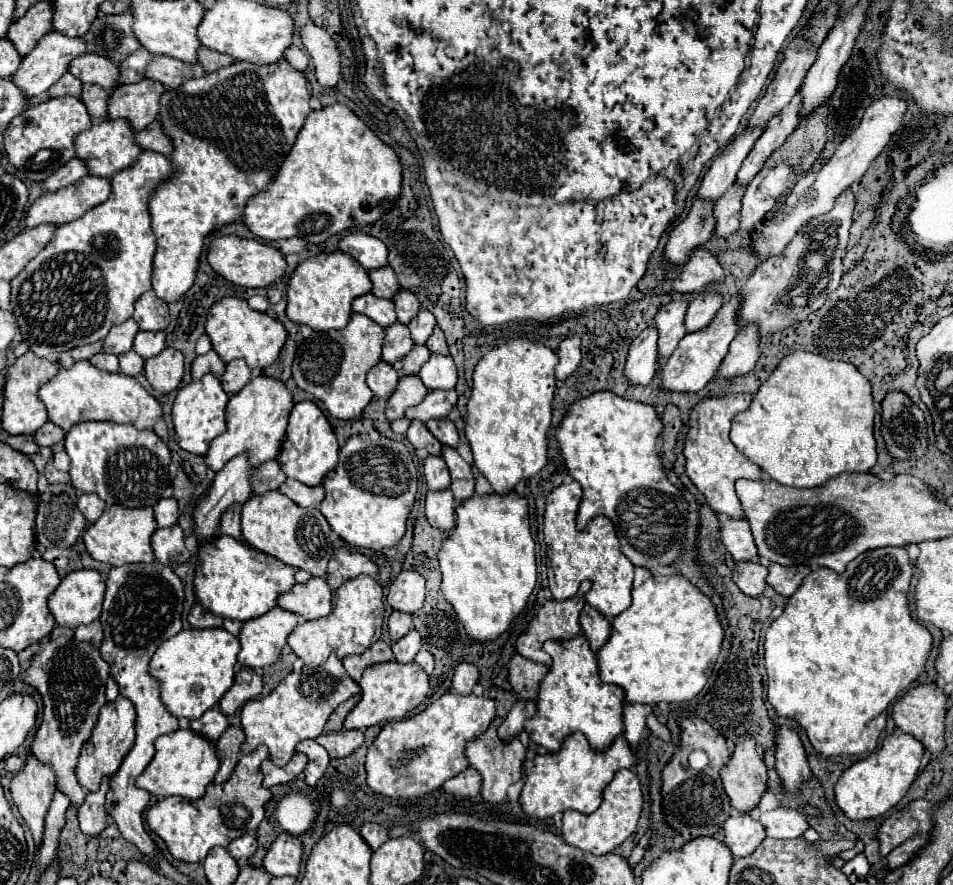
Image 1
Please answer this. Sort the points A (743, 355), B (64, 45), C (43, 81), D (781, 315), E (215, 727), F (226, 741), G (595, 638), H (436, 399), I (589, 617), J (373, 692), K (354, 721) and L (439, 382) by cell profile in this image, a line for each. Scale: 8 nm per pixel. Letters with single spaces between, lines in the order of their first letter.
A
B C
D
E
F
G I
H
J K
L

